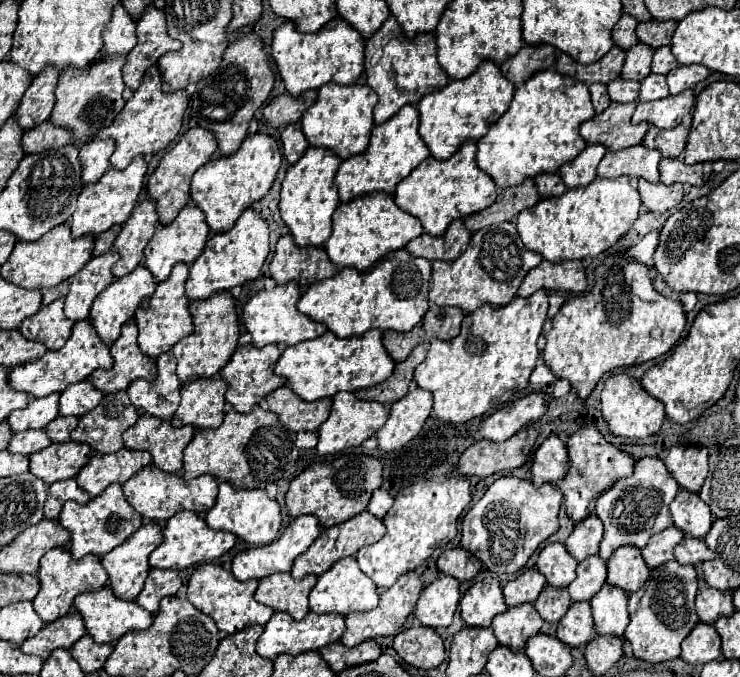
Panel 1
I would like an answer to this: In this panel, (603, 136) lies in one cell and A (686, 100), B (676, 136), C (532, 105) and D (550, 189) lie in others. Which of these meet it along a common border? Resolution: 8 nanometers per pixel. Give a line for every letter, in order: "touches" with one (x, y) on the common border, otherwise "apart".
A: touches (641, 121)
B: touches (645, 133)
C: touches (580, 126)
D: apart

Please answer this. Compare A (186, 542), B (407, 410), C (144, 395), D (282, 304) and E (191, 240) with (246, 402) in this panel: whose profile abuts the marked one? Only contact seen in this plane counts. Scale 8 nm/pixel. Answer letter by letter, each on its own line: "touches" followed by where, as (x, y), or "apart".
A: apart
B: apart
C: apart
D: touches (267, 345)
E: apart

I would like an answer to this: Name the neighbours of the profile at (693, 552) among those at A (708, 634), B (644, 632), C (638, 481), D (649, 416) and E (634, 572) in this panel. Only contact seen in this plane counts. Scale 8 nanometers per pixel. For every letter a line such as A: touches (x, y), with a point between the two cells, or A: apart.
A: apart
B: touches (681, 563)
C: apart
D: apart
E: apart

